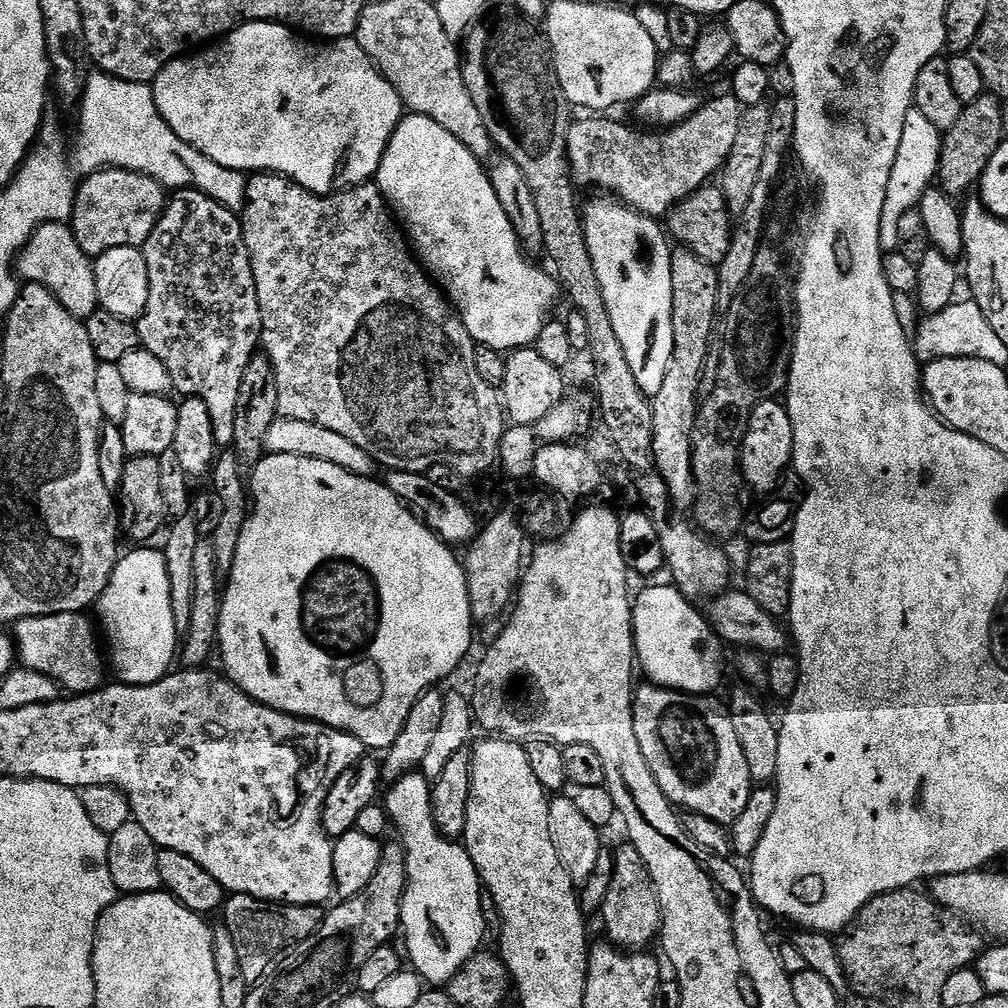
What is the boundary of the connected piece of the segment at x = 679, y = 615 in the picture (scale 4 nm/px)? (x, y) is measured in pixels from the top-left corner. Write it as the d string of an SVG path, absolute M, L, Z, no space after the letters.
M672 585L650 586L637 597L632 609L632 628L635 634L637 663L642 666L645 676L657 687L672 688L692 695L711 695L722 680L722 650L724 643L713 630L708 618L698 612L687 597Z

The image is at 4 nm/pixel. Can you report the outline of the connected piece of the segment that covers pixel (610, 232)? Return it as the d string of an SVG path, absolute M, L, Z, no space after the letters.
M611 195L597 196L600 197L590 201L588 205L585 203L582 208L586 246L594 262L594 274L598 274L598 282L602 286L602 298L606 298L606 310L610 310L610 322L614 322L618 342L622 342L626 362L630 362L630 371L638 381L638 390L651 398L658 394L662 381L666 378L666 369L670 367L670 354L674 354L674 290L670 286L673 245L659 219L629 208Z

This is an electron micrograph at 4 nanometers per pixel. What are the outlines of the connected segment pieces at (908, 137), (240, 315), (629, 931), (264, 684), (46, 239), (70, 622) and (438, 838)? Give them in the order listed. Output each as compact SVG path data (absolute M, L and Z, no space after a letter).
M912 107L906 114L906 126L902 126L902 142L898 146L898 158L894 158L894 170L890 170L890 186L886 186L886 202L882 206L880 246L885 253L898 249L898 221L919 205L922 194L933 187L940 171L940 141L942 134L919 110Z
M196 188L173 191L167 197L158 226L154 226L142 251L150 290L144 313L135 321L140 343L166 366L172 387L177 393L181 392L181 397L206 402L210 412L228 412L228 436L234 438L232 408L238 410L242 374L246 374L246 366L250 366L262 344L262 314L241 217Z
M621 843L620 849L612 852L614 874L610 880L610 891L606 893L606 902L598 913L604 919L604 932L609 941L621 950L644 950L647 944L660 935L660 899L654 882L648 873L642 854L633 844Z
M265 454L256 461L251 472L250 496L254 507L238 540L230 582L228 588L226 584L220 606L218 652L224 655L223 671L227 679L237 684L249 698L266 708L284 712L287 716L315 720L327 728L336 728L358 738L365 749L387 750L406 726L406 718L414 702L418 702L424 692L435 689L439 680L446 679L467 658L472 640L474 644L470 594L461 557L455 556L452 553L455 551L434 535L423 520L395 492L389 490L387 483L380 481L379 484L372 476L350 474L350 470L334 466L334 462L294 454Z
M67 223L43 224L30 238L30 242L20 252L14 265L21 281L41 284L70 310L79 320L85 321L100 308L98 282L93 257L88 256L78 246L71 227Z
M63 612L16 621L12 634L21 665L54 677L65 691L75 695L99 689L105 681L104 664L92 624L86 617L79 612Z
M421 774L403 776L388 792L388 819L406 854L406 890L400 927L406 960L421 980L447 986L468 959L481 951L486 933L480 893L482 885L463 843L445 840L434 826L432 786Z

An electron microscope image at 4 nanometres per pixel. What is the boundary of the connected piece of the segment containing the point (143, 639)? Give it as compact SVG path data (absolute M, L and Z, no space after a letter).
M140 546L129 556L121 555L113 570L109 584L98 601L100 624L108 635L112 647L112 664L116 667L115 679L122 684L153 684L166 674L164 668L164 624L166 628L166 594L160 589L160 576L167 572L163 551L156 552L152 546Z

